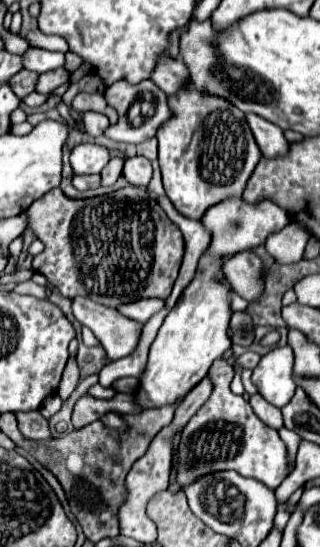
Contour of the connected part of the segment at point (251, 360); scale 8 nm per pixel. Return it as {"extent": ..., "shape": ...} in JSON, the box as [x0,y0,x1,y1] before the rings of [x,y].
{"extent":[235,352,261,370],"shape":[[[245,352],[245,354],[237,356],[235,364],[237,364],[239,368],[251,368],[251,370],[253,370],[253,368],[259,364],[259,360],[261,360],[259,354],[255,354],[255,352]]]}

